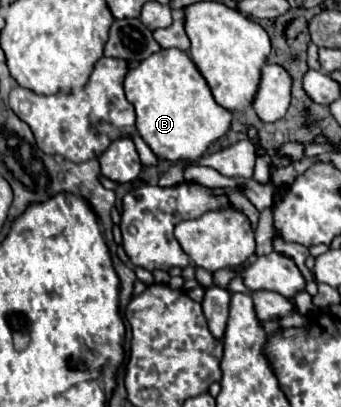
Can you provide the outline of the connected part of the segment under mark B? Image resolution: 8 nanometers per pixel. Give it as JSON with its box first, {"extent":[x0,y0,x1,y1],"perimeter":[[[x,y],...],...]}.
{"extent":[124,48,232,160],"perimeter":[[[168,48],[148,56],[126,74],[124,90],[136,108],[138,134],[162,160],[198,160],[212,142],[230,130],[232,112],[214,102],[208,82],[184,50]]]}

